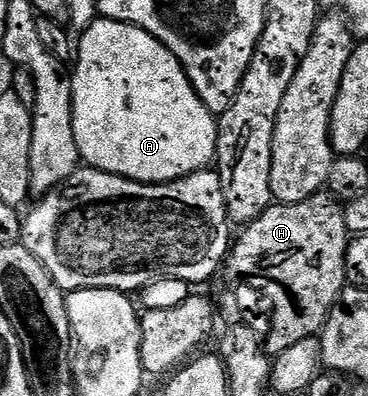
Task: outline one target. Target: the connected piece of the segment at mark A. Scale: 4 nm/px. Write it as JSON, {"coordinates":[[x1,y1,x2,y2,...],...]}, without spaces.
{"coordinates":[[95,18,95,21,83,32,83,37,77,40,77,56,79,61,75,64,75,72,71,76,71,89,73,90,73,134,77,138,79,155,84,165,108,172,114,176,123,176,127,180,139,180,143,184,168,184,171,180,179,180,194,172,202,172,216,159,216,144,218,130,216,117,201,102,195,88,189,82,185,70,177,62,177,58,157,38,153,38,145,30,120,20,104,20]]}

